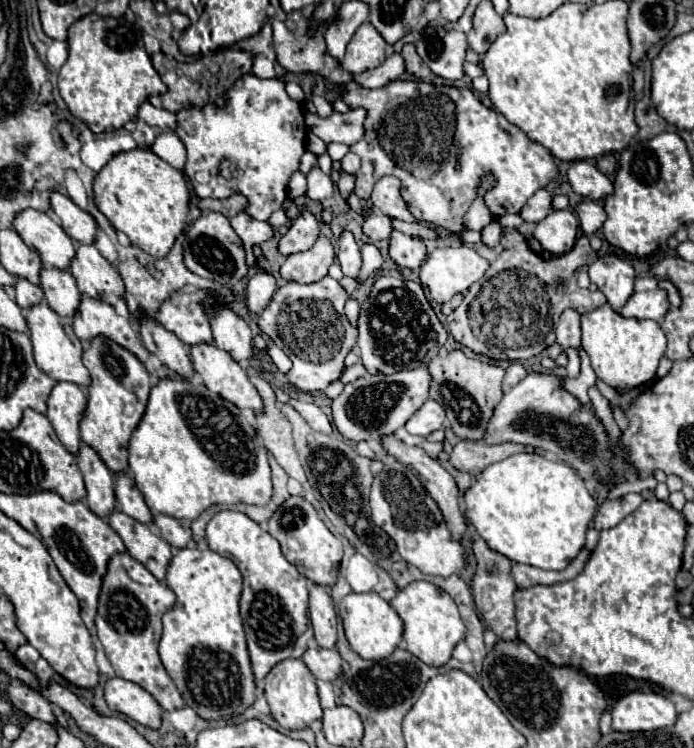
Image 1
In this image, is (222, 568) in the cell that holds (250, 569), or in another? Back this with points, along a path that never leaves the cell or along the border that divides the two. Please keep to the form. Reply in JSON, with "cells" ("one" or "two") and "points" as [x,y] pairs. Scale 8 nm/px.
{"cells":"two","points":[[208,548],[216,551],[219,555],[229,557],[241,572],[242,593],[239,605],[248,649]]}

